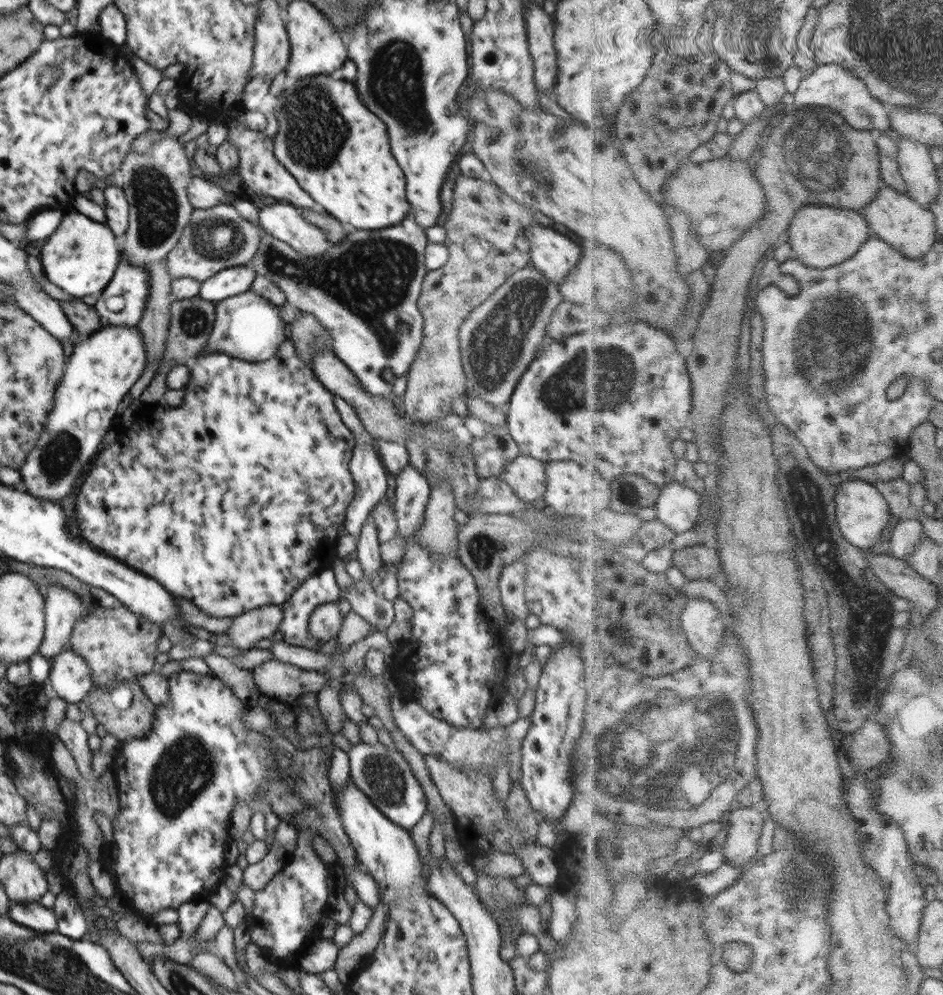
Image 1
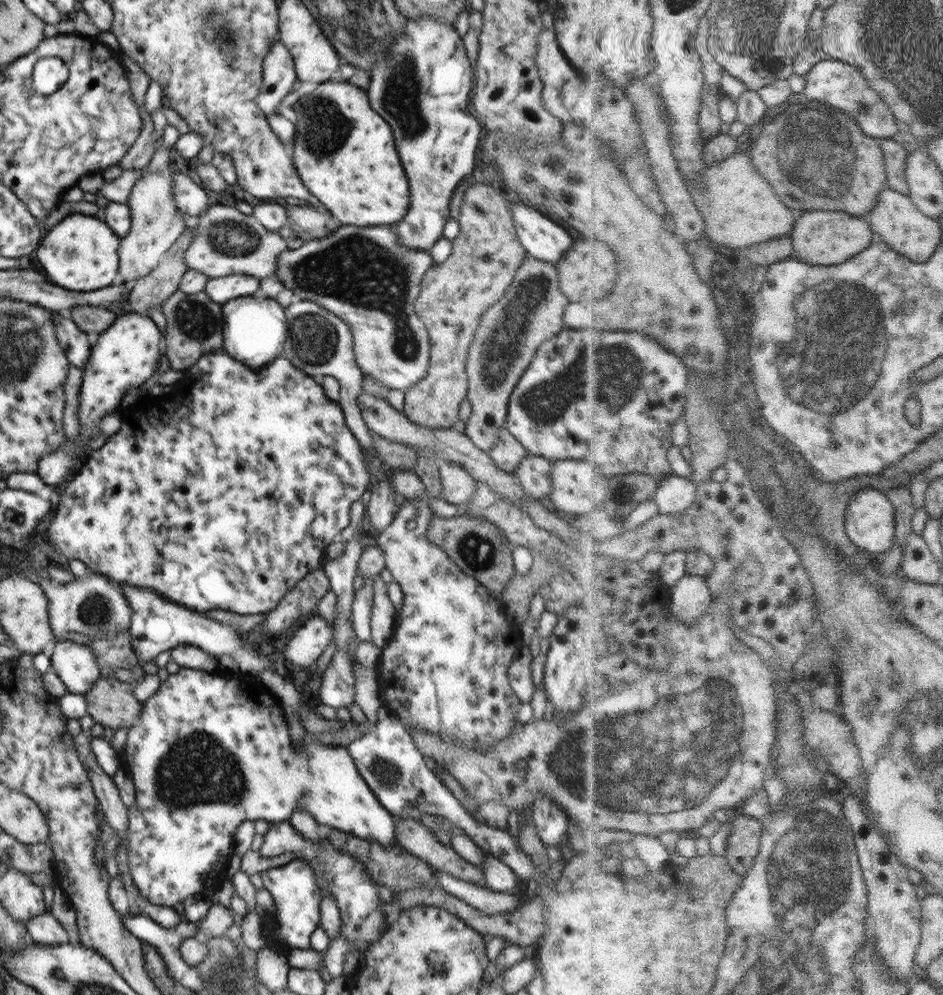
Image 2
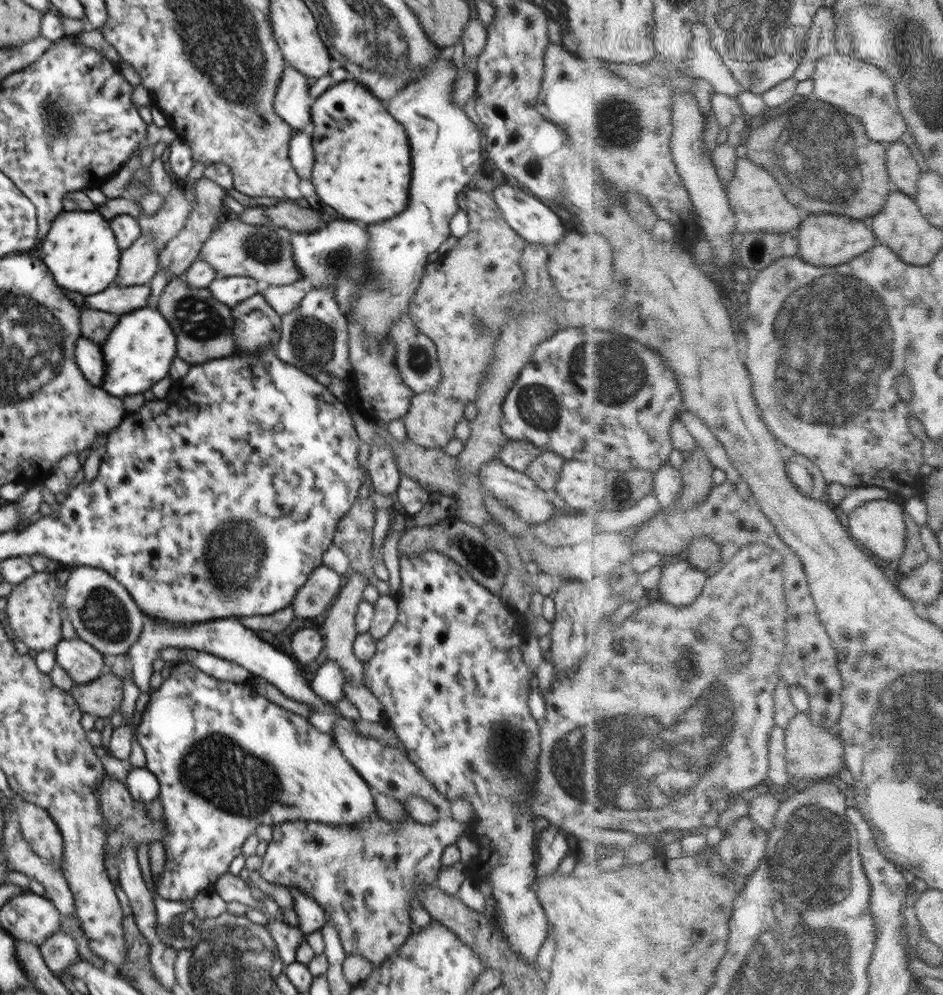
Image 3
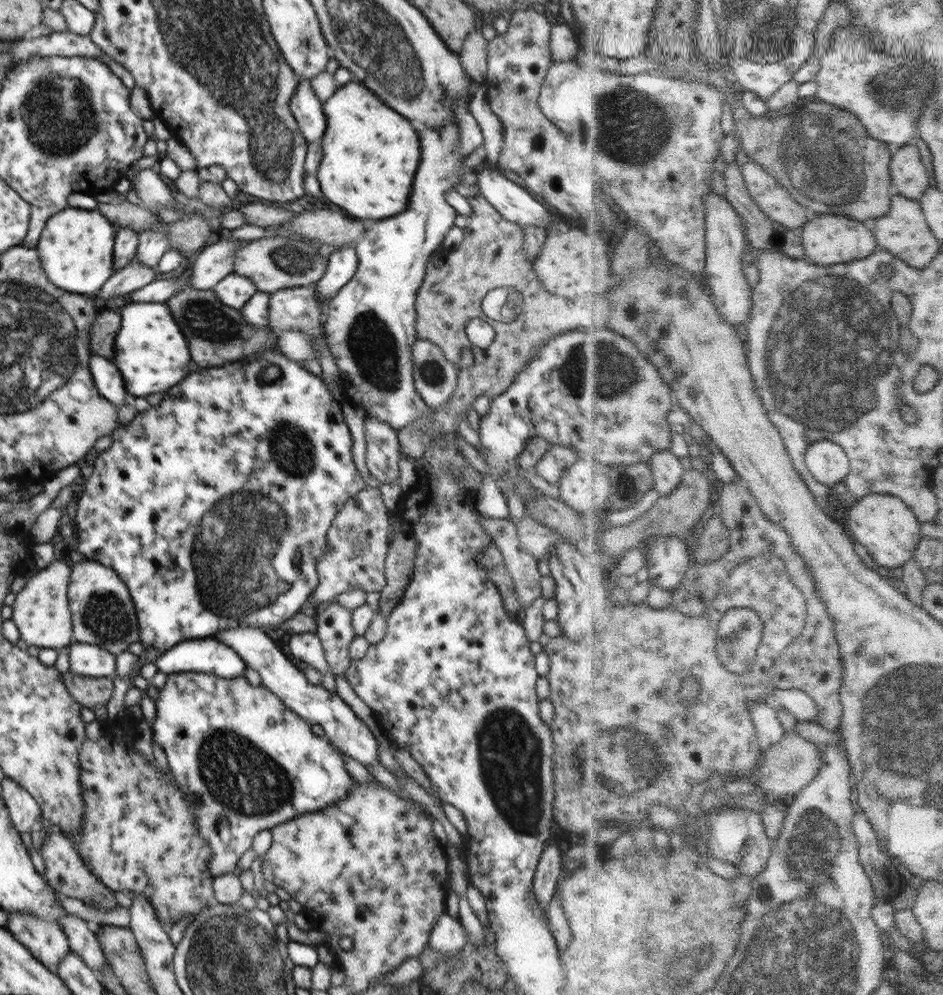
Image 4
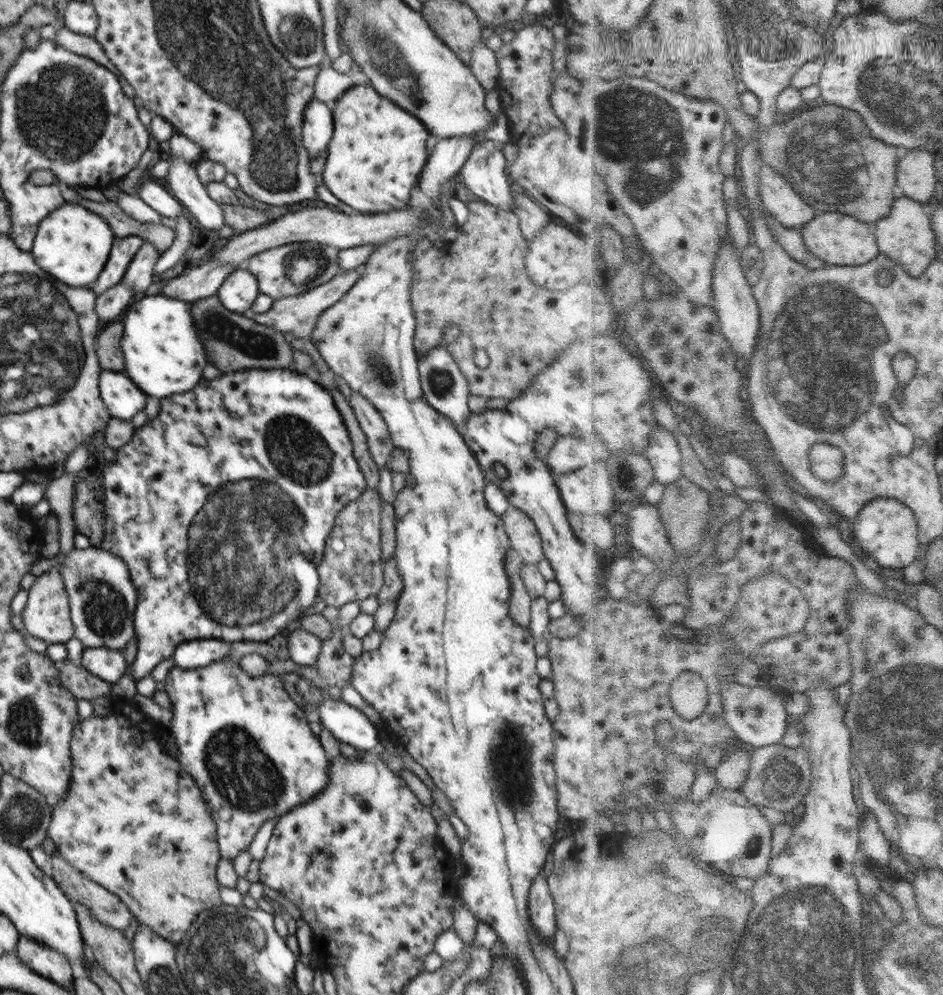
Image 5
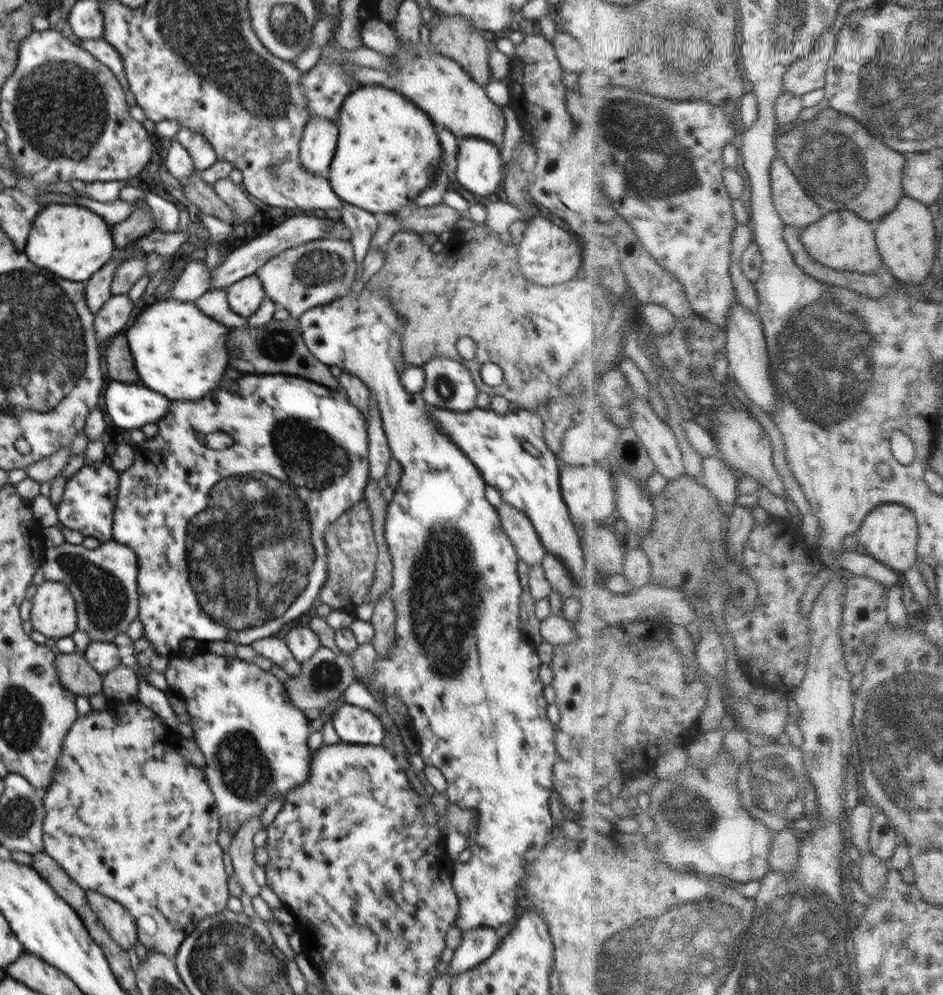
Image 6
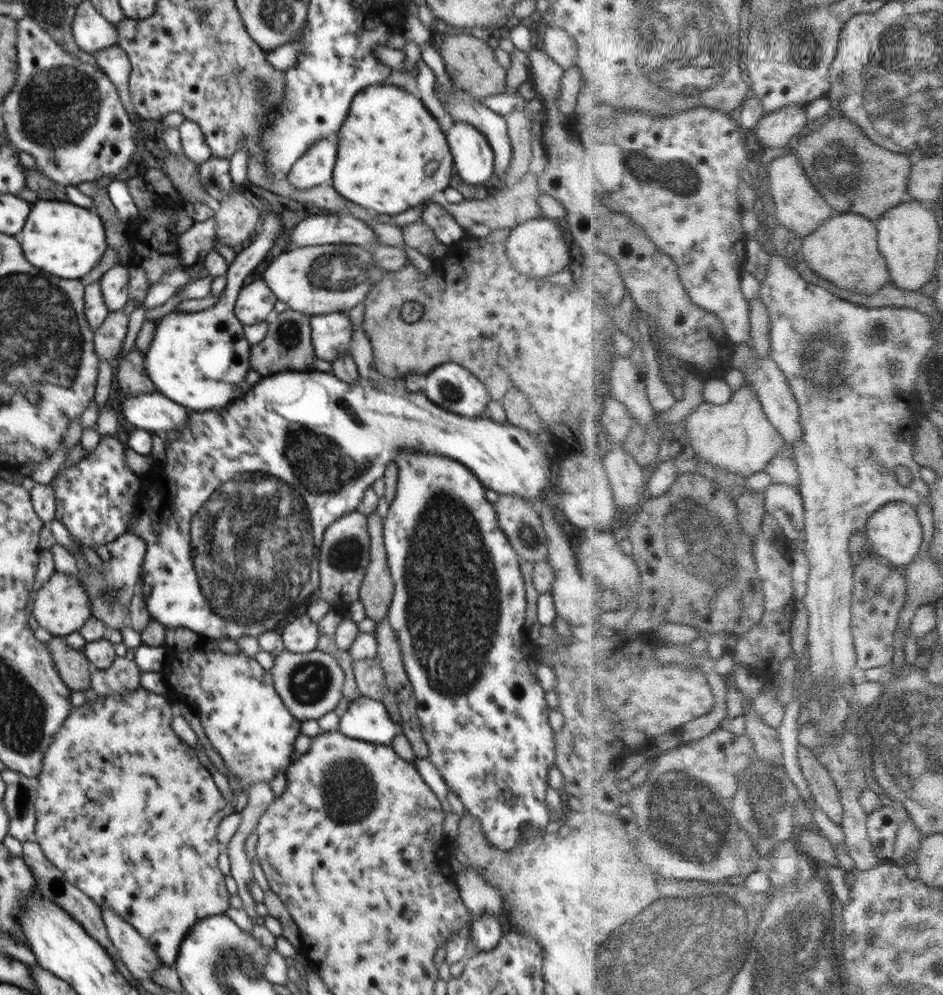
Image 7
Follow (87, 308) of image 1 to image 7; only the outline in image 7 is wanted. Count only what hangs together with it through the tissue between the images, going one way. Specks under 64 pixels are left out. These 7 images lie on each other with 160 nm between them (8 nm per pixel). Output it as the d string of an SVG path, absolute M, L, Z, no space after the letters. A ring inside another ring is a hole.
M136 348L121 360L115 374L115 389L127 396L157 392L144 368L144 354Z

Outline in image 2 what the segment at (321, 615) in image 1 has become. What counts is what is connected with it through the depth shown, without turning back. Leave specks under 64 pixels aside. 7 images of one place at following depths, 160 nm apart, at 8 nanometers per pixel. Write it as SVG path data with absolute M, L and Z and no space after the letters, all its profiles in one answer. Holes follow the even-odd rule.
M312 616L288 640L284 656L296 667L307 670L333 639L333 624L329 616Z

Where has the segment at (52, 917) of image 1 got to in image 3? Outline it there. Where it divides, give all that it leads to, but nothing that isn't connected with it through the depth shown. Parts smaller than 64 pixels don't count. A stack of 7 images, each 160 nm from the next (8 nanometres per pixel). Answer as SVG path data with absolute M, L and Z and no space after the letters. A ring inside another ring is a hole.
M57 930L52 936L45 940L39 947L42 958L44 958L46 967L54 975L61 976L63 972L80 959L76 941L63 930Z

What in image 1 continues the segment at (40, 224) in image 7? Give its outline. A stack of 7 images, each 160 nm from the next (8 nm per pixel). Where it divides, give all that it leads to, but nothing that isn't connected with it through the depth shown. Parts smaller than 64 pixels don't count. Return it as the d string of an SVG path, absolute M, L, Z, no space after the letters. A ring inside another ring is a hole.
M74 208L64 211L56 230L42 246L41 264L52 284L72 294L78 300L84 296L103 292L114 278L121 261L119 238L105 223L94 221Z

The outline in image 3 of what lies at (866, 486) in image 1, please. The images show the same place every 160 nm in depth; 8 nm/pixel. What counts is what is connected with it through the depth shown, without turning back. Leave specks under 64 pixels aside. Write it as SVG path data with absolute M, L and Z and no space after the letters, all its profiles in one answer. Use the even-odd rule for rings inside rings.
M893 498L865 502L856 512L845 518L854 539L870 548L877 558L896 565L907 551L909 526L905 514L904 504Z

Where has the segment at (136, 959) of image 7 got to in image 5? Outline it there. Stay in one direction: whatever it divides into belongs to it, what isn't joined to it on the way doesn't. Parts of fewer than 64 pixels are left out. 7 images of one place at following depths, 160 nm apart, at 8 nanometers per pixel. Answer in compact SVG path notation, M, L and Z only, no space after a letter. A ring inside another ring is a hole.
M55 853L50 859L51 878L70 902L78 902L86 906L100 922L125 932L133 914L127 905L118 899L118 896L106 891L106 888L100 884L95 884L86 875L72 869L62 855Z

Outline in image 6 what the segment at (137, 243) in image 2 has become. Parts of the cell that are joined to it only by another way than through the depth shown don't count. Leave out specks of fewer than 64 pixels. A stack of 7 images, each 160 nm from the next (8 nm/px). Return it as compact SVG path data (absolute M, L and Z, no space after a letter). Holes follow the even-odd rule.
M127 294L112 295L95 314L96 339L101 347L124 331L134 310L134 301Z

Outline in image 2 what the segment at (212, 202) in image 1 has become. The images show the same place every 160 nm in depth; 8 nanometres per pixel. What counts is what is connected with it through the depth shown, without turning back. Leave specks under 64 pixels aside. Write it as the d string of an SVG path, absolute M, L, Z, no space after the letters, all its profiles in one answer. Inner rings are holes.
M183 173L173 176L172 192L177 209L190 220L196 219L211 206L205 189Z

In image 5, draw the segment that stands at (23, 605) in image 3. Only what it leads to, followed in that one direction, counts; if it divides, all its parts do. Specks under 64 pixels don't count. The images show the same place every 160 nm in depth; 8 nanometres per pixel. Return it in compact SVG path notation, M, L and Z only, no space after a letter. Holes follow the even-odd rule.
M64 474L61 478L49 482L43 498L50 502L52 512L59 520L60 551L69 551L74 547L76 534L72 520L73 484L77 474ZM55 566L46 574L36 577L28 591L28 600L21 615L22 626L26 633L45 640L48 645L66 644L74 637L74 628L70 616L69 596L59 568Z

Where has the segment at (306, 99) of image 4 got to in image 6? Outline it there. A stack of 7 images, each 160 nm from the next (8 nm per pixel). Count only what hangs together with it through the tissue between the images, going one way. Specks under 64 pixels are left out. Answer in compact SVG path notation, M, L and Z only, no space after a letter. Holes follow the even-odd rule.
M319 116L310 117L299 144L299 159L303 168L316 175L328 170L330 160L334 158L336 138L336 122Z

